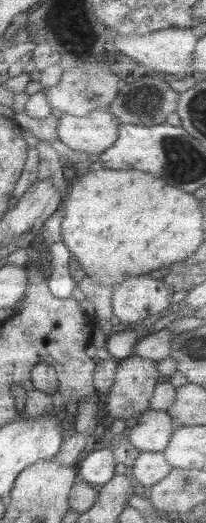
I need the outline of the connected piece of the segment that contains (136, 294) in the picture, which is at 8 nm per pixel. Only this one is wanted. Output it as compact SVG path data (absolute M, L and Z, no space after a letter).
M140 274L138 276L127 276L122 282L115 284L111 289L111 313L113 321L122 322L127 327L132 322L144 320L150 314L168 316L171 309L169 304L172 290L160 279L154 279L150 275Z

